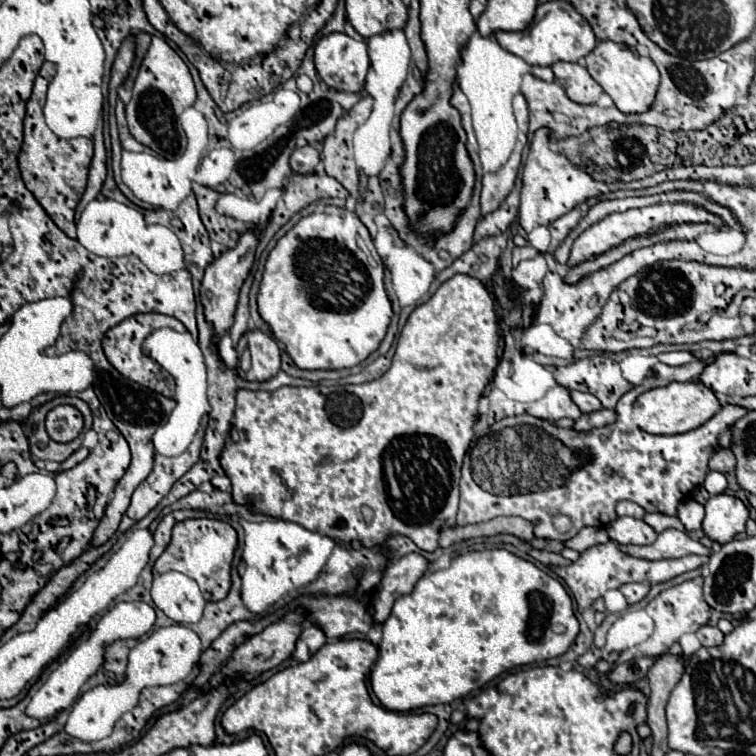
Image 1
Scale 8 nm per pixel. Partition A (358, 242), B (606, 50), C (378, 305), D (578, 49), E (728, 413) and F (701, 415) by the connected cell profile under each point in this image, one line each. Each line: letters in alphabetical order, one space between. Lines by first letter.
A C
B
D
E
F

